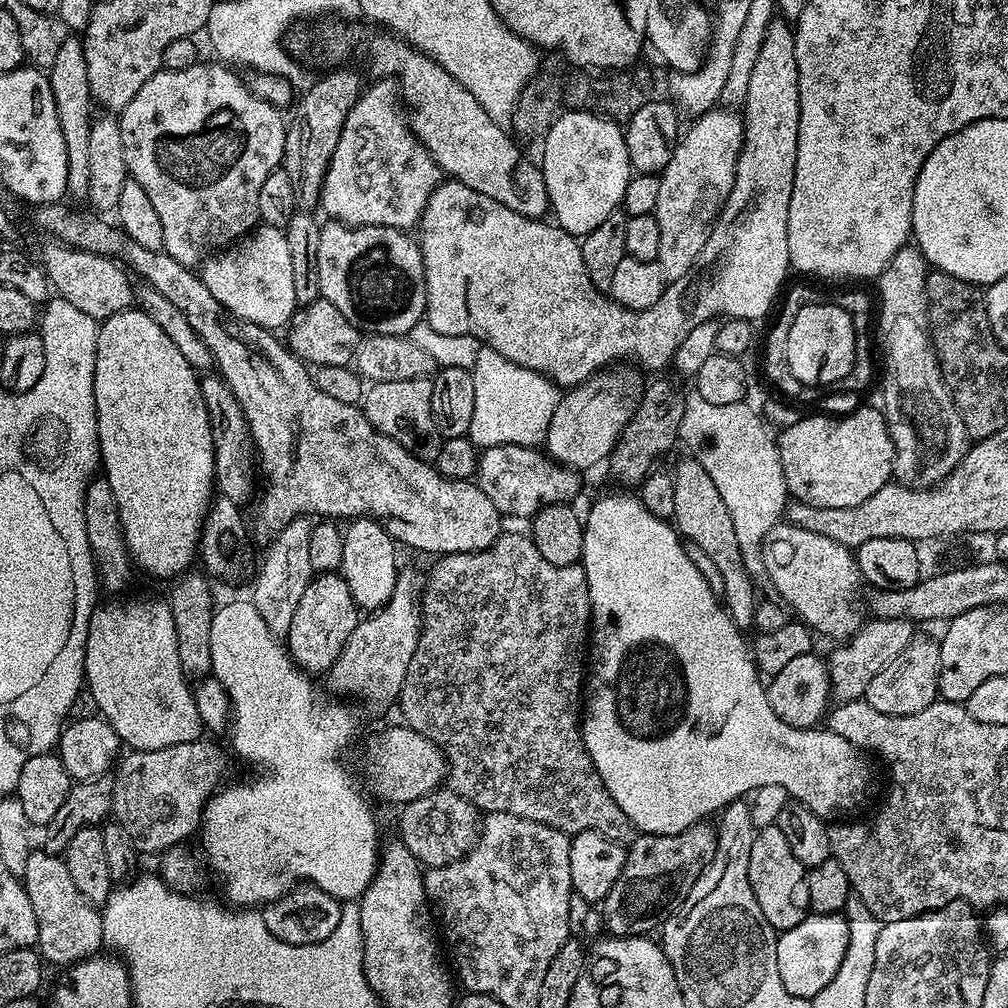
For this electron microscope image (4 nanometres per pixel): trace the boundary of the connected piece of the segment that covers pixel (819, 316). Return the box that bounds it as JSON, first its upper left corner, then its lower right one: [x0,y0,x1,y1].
[786,302,856,388]

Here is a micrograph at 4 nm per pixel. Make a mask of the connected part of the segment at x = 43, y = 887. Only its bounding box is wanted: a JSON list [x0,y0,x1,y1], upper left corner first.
[22,850,105,965]

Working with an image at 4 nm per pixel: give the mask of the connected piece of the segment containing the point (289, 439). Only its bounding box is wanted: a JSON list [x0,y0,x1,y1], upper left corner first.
[35,202,502,556]

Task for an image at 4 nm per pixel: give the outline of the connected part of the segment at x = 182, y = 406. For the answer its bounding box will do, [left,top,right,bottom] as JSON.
[94,310,216,577]

